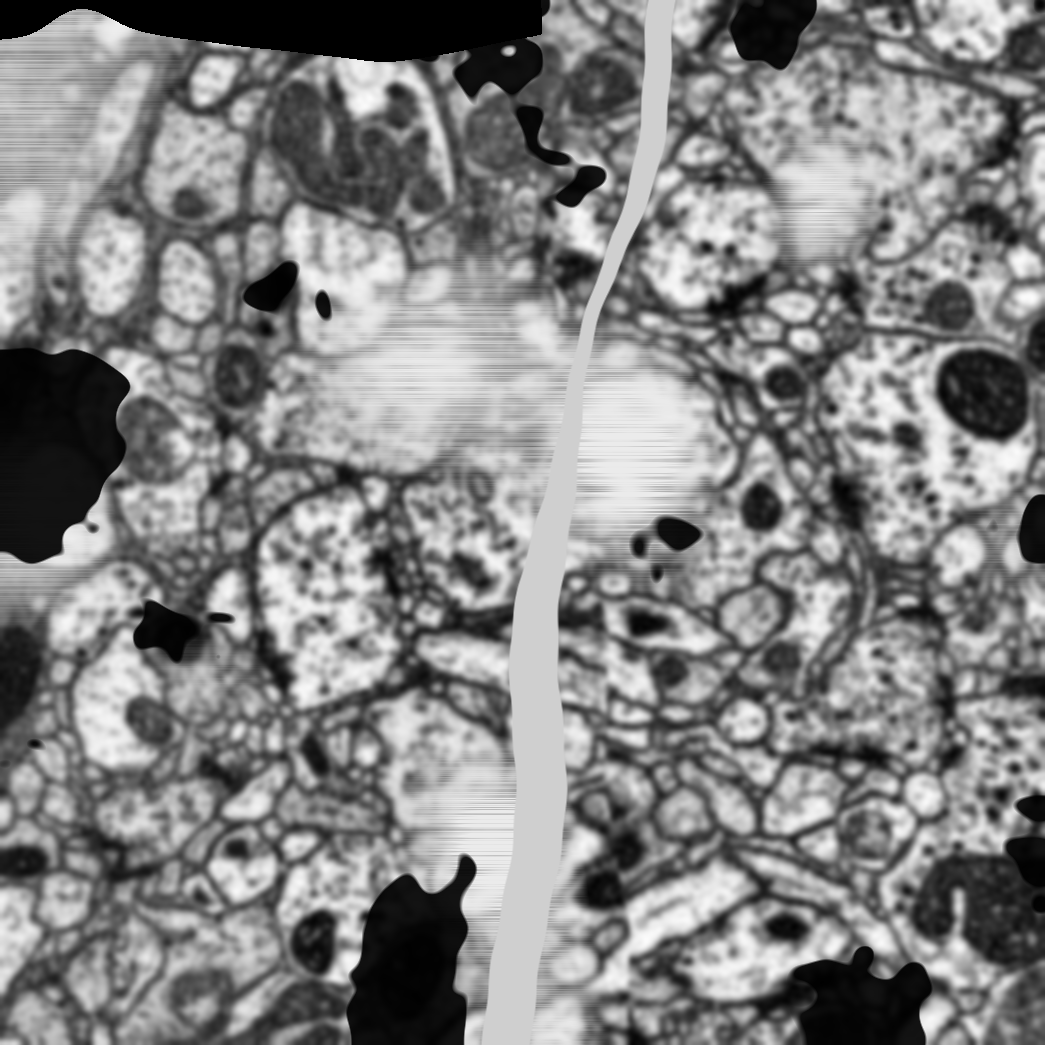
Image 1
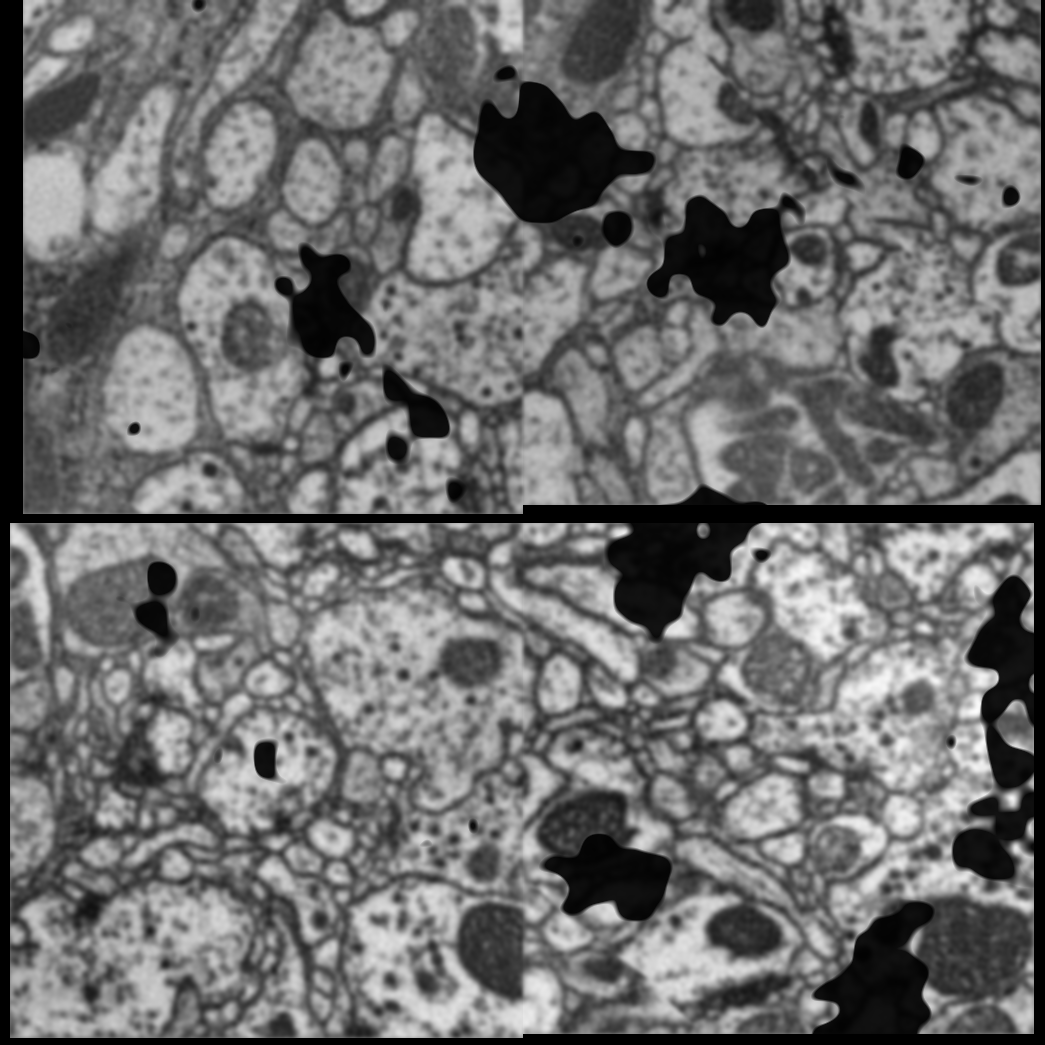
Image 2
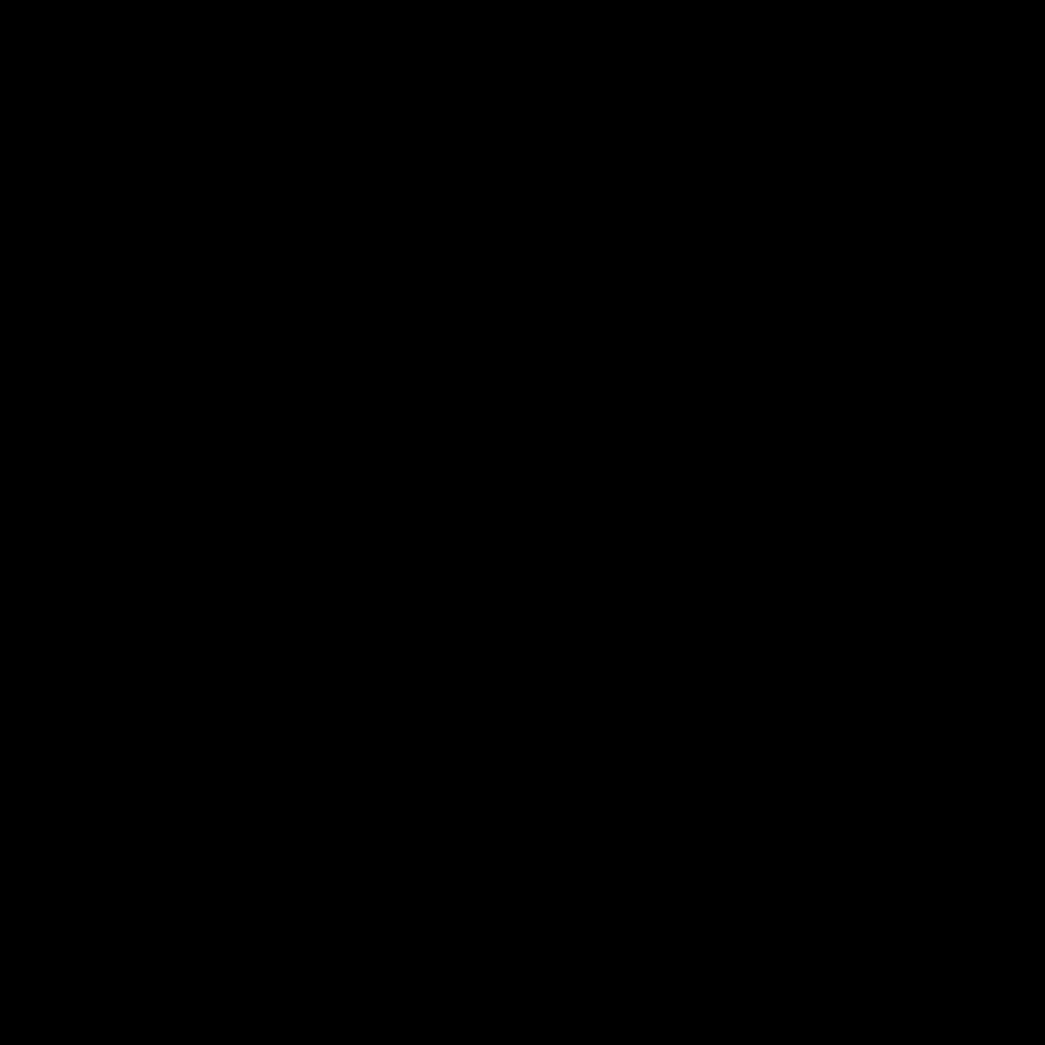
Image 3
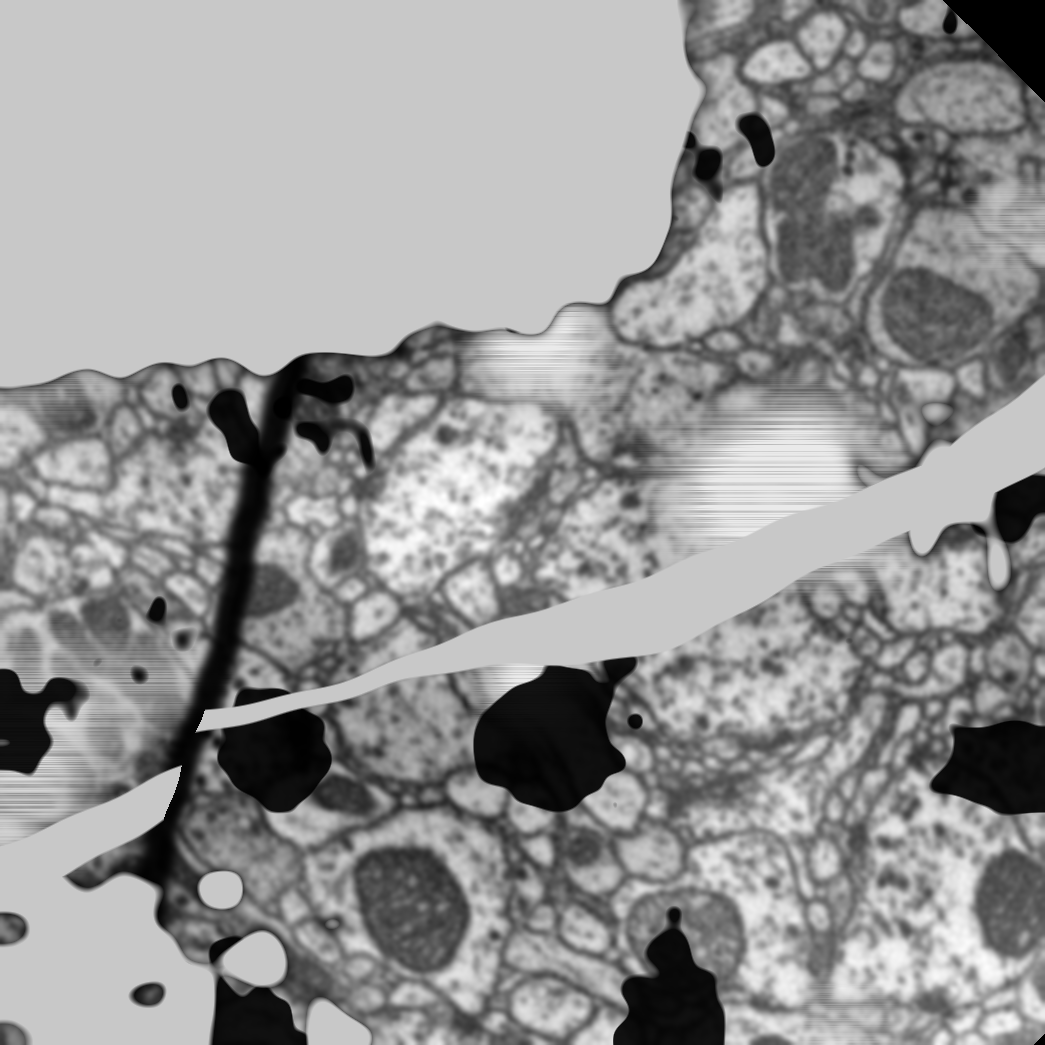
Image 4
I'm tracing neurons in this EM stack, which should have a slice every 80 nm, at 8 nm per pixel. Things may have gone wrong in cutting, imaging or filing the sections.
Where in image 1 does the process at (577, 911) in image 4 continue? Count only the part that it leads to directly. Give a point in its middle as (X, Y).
(745, 720)

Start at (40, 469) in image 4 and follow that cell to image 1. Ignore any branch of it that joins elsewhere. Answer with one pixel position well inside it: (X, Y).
(67, 900)

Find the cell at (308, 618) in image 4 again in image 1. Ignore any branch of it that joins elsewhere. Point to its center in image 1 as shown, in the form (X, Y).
(322, 810)

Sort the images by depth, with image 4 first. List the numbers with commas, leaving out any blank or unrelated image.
4, 2, 1

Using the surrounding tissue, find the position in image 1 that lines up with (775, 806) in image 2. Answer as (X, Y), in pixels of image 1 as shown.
(800, 799)

